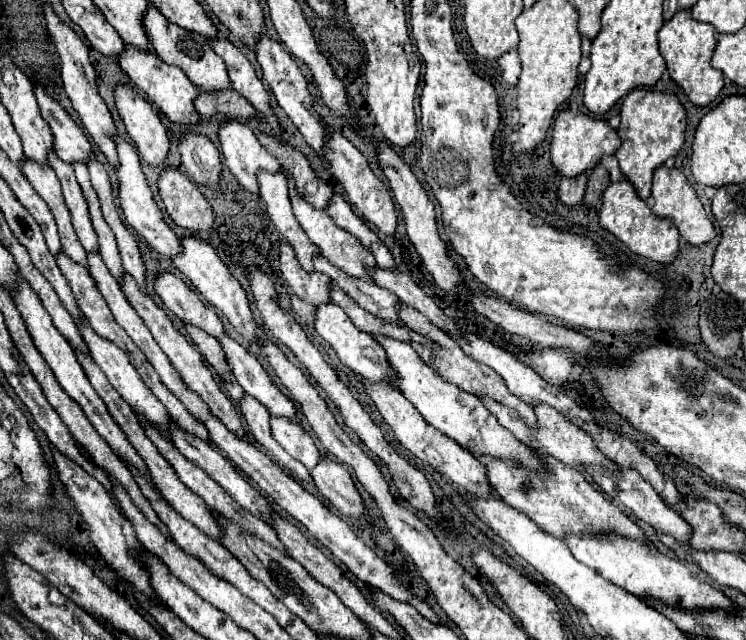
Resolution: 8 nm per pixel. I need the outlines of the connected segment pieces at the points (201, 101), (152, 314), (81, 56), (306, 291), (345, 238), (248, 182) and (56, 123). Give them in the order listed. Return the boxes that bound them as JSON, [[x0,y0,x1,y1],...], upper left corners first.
[[192,88,254,118],[120,272,254,444],[44,4,116,166],[280,238,330,304],[288,176,374,280],[218,120,280,192],[34,84,92,164]]

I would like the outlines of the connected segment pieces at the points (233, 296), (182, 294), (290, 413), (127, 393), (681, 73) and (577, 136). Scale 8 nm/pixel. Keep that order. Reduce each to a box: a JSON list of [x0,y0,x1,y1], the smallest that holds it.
[[172,236,264,344],[154,272,224,336],[218,334,296,420],[78,316,170,436],[660,12,724,106],[550,110,620,178]]

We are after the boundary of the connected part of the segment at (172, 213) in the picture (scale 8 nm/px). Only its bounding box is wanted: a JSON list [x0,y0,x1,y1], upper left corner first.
[158,166,214,234]

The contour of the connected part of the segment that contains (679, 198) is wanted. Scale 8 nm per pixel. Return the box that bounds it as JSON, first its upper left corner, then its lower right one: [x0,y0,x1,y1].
[652,166,716,244]

